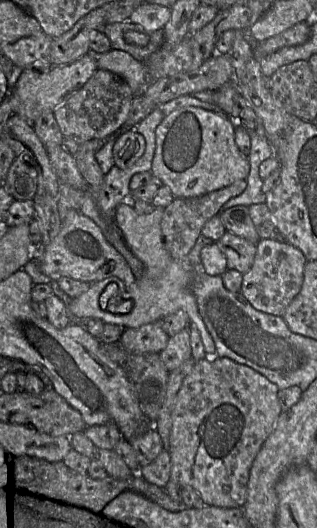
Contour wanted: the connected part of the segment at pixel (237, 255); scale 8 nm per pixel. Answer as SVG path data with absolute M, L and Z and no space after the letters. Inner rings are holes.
M228 231L216 243L227 259L227 270L237 270L244 274L251 268L256 244Z

